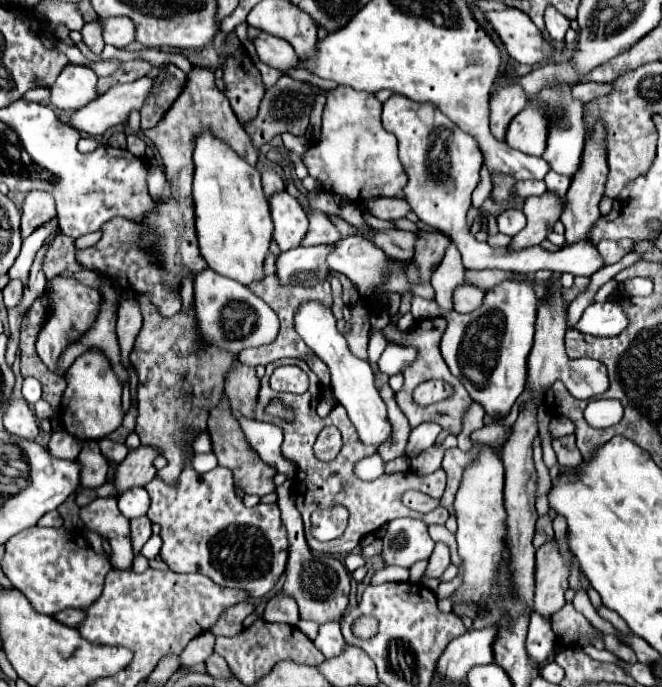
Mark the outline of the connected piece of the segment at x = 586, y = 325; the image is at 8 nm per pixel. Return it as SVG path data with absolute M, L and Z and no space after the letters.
M608 301L604 305L590 305L582 313L576 329L594 337L618 337L630 325L628 317L622 313L618 301Z

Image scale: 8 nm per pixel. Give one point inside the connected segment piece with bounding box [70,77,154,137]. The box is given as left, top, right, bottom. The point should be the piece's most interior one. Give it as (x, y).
(111, 109)

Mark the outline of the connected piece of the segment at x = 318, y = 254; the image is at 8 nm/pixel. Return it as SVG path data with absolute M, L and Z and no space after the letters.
M314 245L314 247L298 247L286 253L280 253L276 261L276 275L282 285L302 285L314 287L320 281L328 281L328 265L326 257L332 253L334 245Z

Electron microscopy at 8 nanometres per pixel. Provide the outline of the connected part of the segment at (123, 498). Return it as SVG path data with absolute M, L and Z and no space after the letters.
M134 487L134 489L128 489L126 493L122 493L118 497L118 507L126 519L142 517L148 513L150 497L148 497L144 487Z

